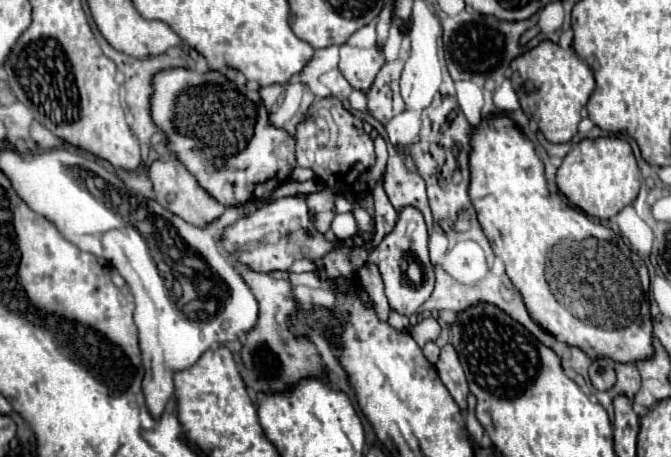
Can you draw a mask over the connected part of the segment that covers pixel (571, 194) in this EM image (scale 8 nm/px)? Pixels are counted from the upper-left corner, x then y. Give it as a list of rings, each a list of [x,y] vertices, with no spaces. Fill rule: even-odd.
[[[583,139],[565,155],[563,165],[557,171],[557,187],[573,205],[583,209],[587,215],[603,221],[615,217],[623,207],[631,205],[637,199],[641,187],[641,173],[633,149],[625,139]]]

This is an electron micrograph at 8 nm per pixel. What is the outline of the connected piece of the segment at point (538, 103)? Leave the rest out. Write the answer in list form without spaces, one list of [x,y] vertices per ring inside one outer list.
[[[541,41],[535,49],[517,57],[511,63],[511,83],[517,89],[521,107],[533,115],[539,131],[551,143],[567,143],[577,133],[581,109],[587,105],[595,79],[589,65],[577,57],[573,49],[561,49],[553,41]]]

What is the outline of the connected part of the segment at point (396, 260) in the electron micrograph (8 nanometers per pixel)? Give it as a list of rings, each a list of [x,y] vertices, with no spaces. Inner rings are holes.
[[[405,207],[405,211],[399,213],[395,229],[371,251],[369,261],[379,267],[385,283],[385,295],[391,309],[395,309],[397,313],[409,317],[417,313],[417,309],[429,299],[435,285],[435,273],[429,263],[425,221],[415,207]]]

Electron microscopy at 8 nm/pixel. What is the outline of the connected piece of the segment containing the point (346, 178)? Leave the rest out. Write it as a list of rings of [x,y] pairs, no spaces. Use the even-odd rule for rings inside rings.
[[[325,97],[317,101],[311,107],[313,115],[309,121],[299,123],[297,127],[297,165],[299,167],[311,167],[315,175],[327,185],[327,195],[325,189],[321,193],[313,193],[305,197],[307,205],[311,211],[315,211],[315,227],[331,235],[329,225],[335,217],[333,213],[333,199],[337,195],[343,195],[347,191],[343,189],[353,189],[353,183],[357,181],[359,173],[369,169],[375,163],[375,151],[373,151],[373,139],[363,131],[363,121],[355,115],[351,115],[347,109],[343,109],[343,103],[337,97]]]

